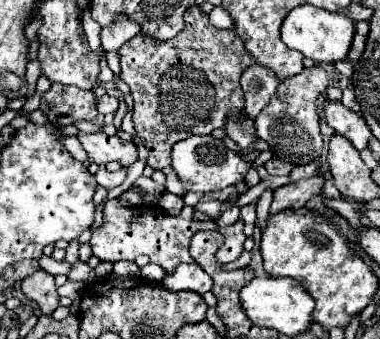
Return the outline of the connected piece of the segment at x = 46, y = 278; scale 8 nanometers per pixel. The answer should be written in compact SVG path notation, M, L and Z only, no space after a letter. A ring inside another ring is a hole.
M39 269L33 275L29 275L27 279L23 279L21 291L41 307L43 315L51 315L59 307L61 297L57 293L55 279L53 279L53 275L49 275L43 269Z

